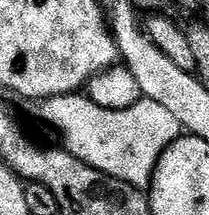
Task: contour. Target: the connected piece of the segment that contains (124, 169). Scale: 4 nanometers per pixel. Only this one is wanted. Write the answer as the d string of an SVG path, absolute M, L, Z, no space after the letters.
M73 94L41 100L38 108L41 118L64 139L63 147L70 155L102 170L121 184L133 184L141 190L151 185L158 158L182 132L170 110L143 98L126 110L110 110L98 106L87 95Z

